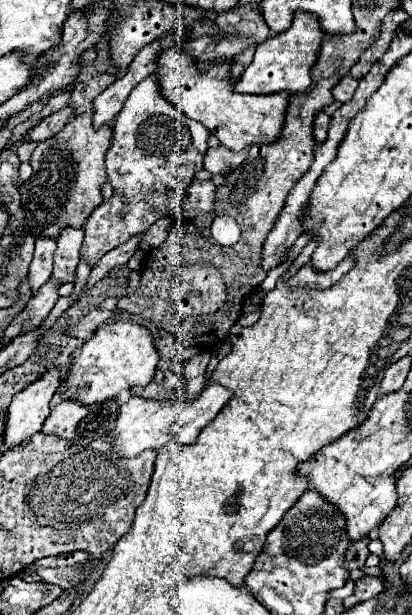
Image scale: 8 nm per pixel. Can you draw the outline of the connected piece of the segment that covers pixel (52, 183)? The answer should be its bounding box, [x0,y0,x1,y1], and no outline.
[20,112,112,238]

